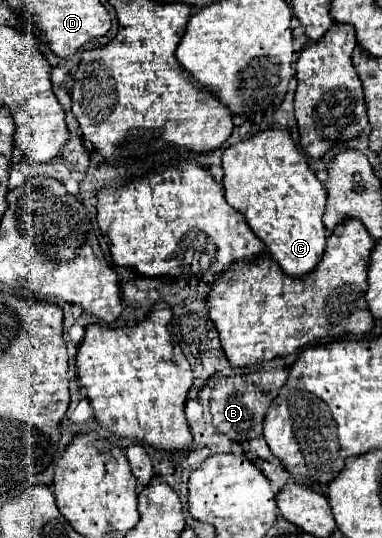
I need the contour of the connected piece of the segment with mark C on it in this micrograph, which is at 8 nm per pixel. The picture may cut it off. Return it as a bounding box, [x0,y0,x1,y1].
[223,129,327,279]

